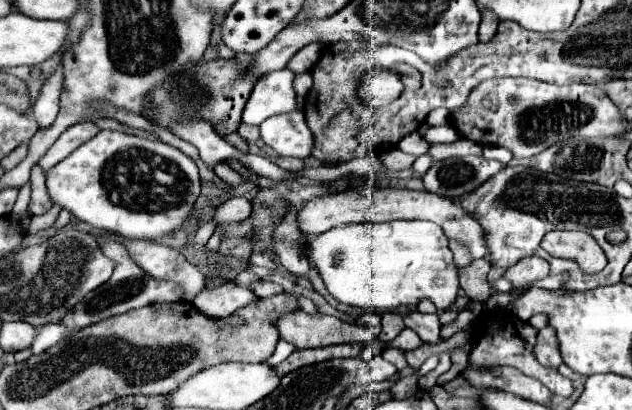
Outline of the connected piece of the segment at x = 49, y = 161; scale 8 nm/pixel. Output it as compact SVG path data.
M85 121L85 123L77 123L73 127L69 127L67 131L61 133L61 137L47 149L47 153L39 159L39 167L43 169L43 173L47 175L53 165L57 165L61 159L65 159L71 151L75 151L79 145L83 145L85 141L89 141L93 135L99 133L99 127Z

